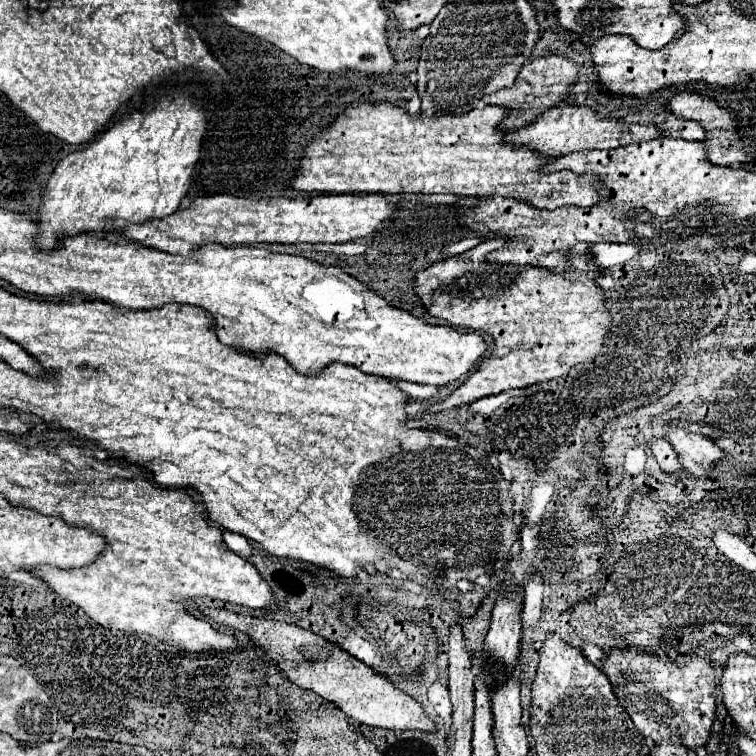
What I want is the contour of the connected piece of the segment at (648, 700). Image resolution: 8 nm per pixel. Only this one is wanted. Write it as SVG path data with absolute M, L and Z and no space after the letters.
M612 648L602 658L600 670L608 676L618 702L626 706L626 712L646 738L660 742L678 734L688 748L708 742L716 718L716 680L714 666L704 656L682 654L678 658L662 658L636 648Z

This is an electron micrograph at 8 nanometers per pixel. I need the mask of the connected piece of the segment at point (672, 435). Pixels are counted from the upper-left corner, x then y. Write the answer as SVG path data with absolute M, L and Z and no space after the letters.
M678 426L666 432L666 440L678 454L682 468L688 470L692 476L704 476L706 468L712 468L716 460L726 456L710 438L688 432Z

